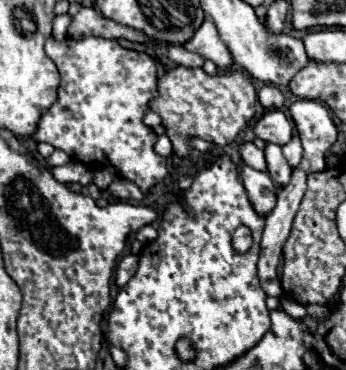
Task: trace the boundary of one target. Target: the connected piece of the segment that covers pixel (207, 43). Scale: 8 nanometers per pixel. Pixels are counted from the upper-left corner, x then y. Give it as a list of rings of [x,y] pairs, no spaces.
[[[205,18],[201,28],[195,30],[195,34],[181,46],[189,52],[201,54],[207,60],[213,60],[219,68],[229,68],[233,64],[231,52],[225,46],[225,42],[219,38],[219,32],[211,18]]]

